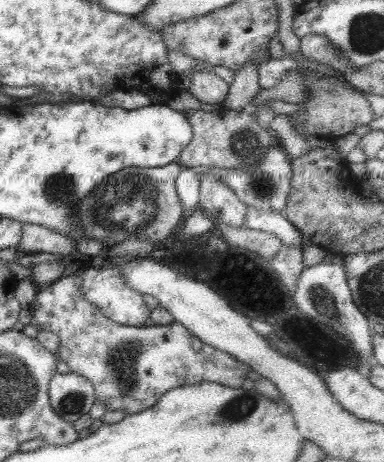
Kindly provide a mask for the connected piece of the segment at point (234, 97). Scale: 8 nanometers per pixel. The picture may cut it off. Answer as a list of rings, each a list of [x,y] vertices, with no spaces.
[[[247,61],[247,64],[234,72],[221,104],[233,111],[249,110],[260,89],[257,84],[257,61]]]

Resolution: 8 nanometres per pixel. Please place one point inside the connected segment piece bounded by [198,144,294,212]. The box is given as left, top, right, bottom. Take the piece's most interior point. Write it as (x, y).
(264, 186)

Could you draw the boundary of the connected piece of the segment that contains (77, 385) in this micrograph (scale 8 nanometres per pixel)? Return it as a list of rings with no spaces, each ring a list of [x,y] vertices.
[[[55,373],[49,379],[47,394],[51,409],[70,423],[88,414],[96,400],[91,383],[73,373]]]

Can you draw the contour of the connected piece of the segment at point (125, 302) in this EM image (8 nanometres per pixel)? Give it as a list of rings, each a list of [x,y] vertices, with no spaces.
[[[118,267],[101,268],[99,270],[85,268],[79,274],[79,296],[83,296],[83,300],[95,305],[103,316],[117,324],[133,327],[144,326],[145,320],[149,318],[150,310],[141,299],[141,294],[131,290],[125,284],[125,278],[121,277]]]

